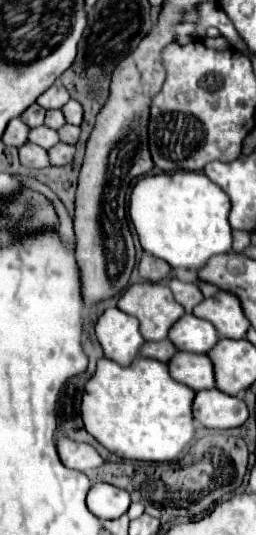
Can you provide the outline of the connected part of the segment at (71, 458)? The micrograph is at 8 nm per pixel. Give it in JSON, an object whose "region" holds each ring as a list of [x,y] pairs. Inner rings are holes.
{"region":[[[58,438],[56,440],[56,448],[58,448],[58,456],[60,456],[62,464],[72,468],[72,470],[84,472],[84,470],[98,468],[98,466],[104,464],[100,454],[92,446],[74,442],[70,438]]]}

